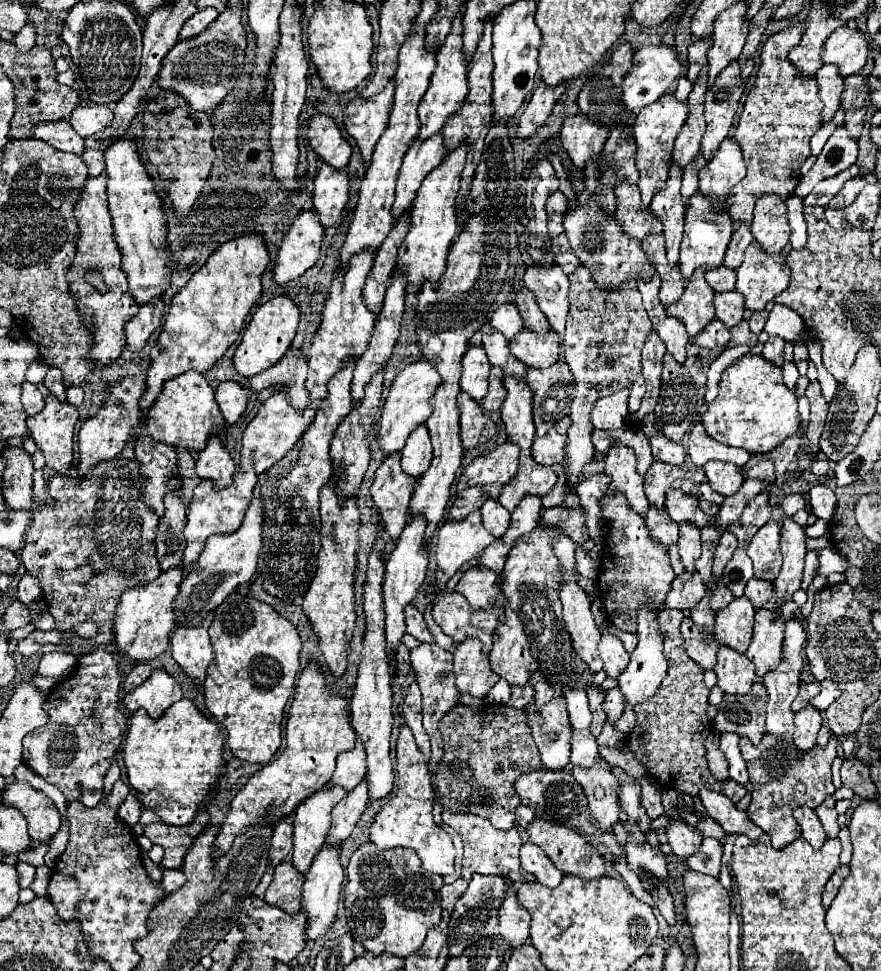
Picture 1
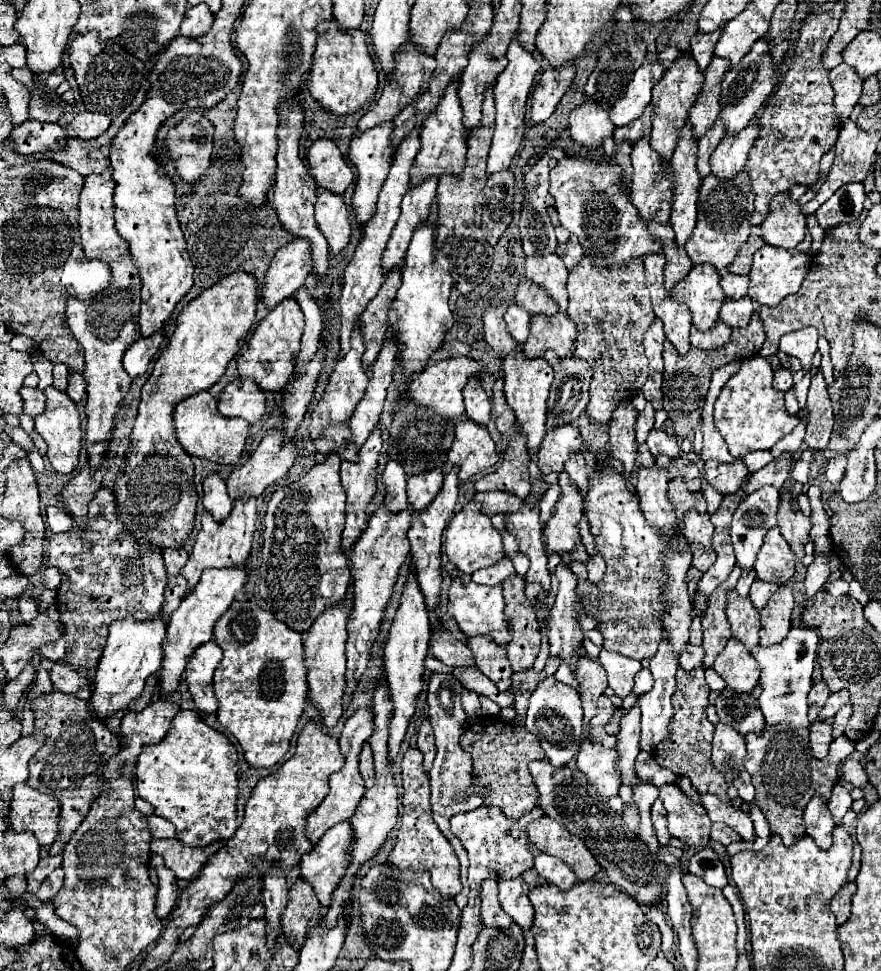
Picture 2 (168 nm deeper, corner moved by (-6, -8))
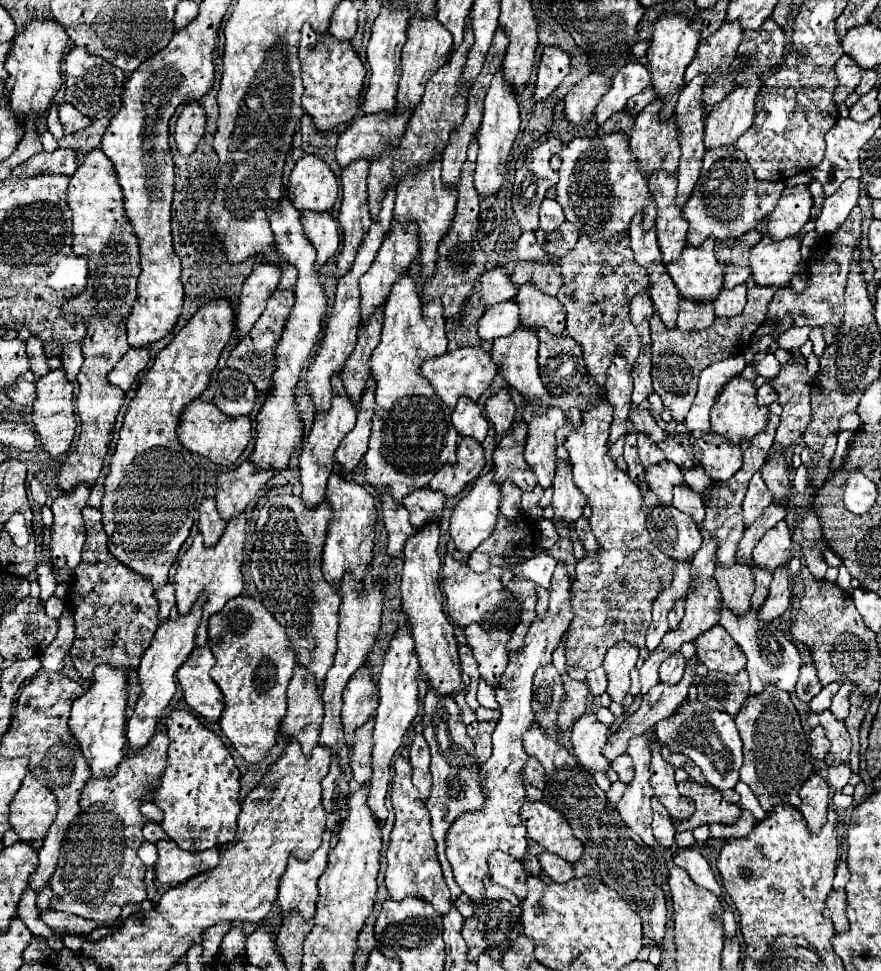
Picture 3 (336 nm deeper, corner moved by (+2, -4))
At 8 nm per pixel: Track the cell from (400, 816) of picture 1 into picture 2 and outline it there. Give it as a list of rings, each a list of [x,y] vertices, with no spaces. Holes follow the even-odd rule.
[[[410,747],[402,759],[402,805],[404,815],[400,817],[400,829],[396,833],[396,843],[388,855],[388,863],[400,869],[428,869],[432,875],[434,889],[440,891],[442,897],[454,897],[460,893],[460,863],[448,839],[438,831],[436,823],[432,821],[430,811],[430,787],[428,787],[428,773],[422,769],[422,755],[420,749]]]

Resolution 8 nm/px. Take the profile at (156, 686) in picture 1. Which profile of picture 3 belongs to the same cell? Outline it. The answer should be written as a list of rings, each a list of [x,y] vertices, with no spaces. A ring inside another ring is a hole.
[[[158,727],[150,745],[146,745],[142,753],[132,755],[130,751],[126,751],[126,755],[112,779],[108,779],[108,781],[106,779],[90,779],[86,783],[82,797],[80,797],[80,813],[76,815],[76,819],[70,823],[70,827],[66,831],[58,867],[50,879],[50,889],[54,893],[54,897],[52,897],[54,911],[66,911],[66,913],[80,915],[84,919],[92,919],[98,923],[110,923],[120,917],[120,911],[126,903],[130,903],[130,901],[138,903],[138,901],[146,899],[146,885],[144,885],[146,865],[136,855],[138,847],[144,843],[142,829],[146,823],[144,815],[140,813],[140,803],[146,797],[146,793],[150,793],[158,787],[160,775],[164,775],[164,767],[166,767],[166,759],[168,759],[166,751],[168,751],[168,735],[166,735],[166,729]]]

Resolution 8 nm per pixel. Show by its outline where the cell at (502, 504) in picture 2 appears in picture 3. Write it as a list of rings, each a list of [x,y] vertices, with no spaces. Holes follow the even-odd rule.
[[[504,481],[504,483],[502,483],[502,503],[500,503],[500,513],[504,513],[504,517],[512,519],[512,517],[516,517],[516,515],[522,513],[520,495],[522,495],[522,491],[520,491],[512,481]]]

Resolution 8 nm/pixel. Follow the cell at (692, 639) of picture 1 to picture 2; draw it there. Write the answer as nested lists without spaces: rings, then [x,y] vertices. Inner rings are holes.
[[[688,645],[680,655],[680,667],[684,667],[684,671],[702,667],[702,661],[704,661],[704,649],[702,647]]]

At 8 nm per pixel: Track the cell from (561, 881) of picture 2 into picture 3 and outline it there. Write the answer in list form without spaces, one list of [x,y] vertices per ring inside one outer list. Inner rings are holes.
[[[544,851],[544,853],[540,855],[540,863],[542,863],[544,873],[546,873],[552,881],[556,881],[556,883],[564,883],[564,881],[574,879],[574,867],[572,867],[572,863],[564,861],[562,857],[556,857],[554,853]]]

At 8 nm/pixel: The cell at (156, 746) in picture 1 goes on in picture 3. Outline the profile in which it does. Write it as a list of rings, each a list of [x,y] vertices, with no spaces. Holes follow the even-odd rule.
[[[172,711],[168,719],[168,767],[160,787],[152,791],[154,803],[164,811],[162,829],[184,851],[206,851],[234,839],[240,815],[240,771],[222,739],[194,713]]]

